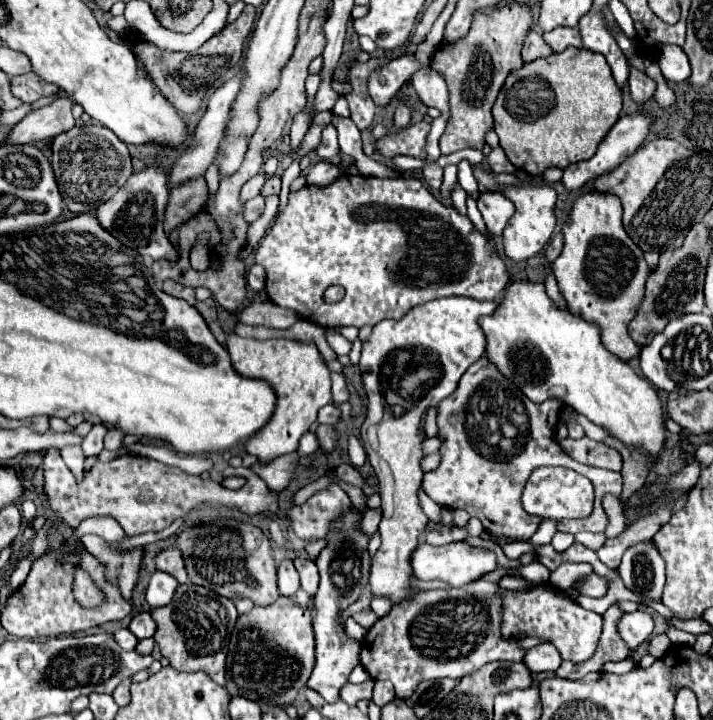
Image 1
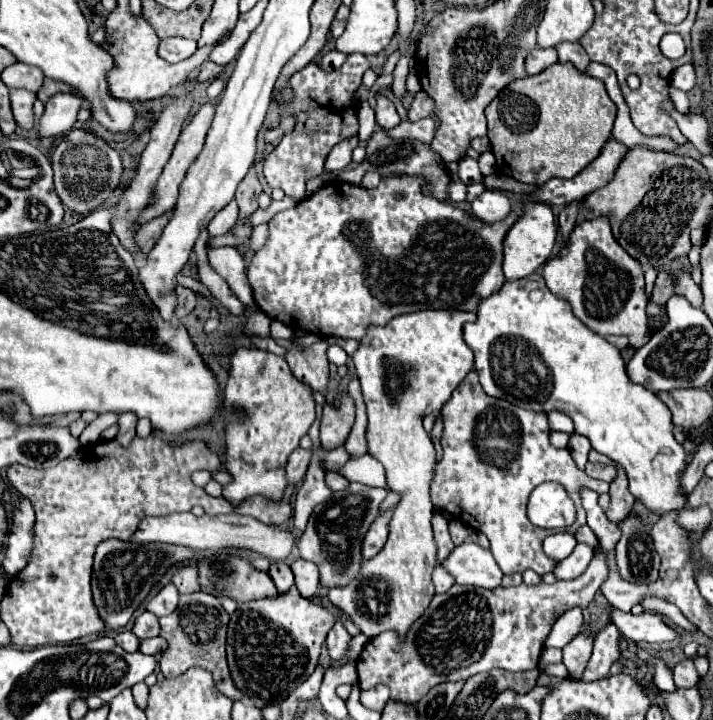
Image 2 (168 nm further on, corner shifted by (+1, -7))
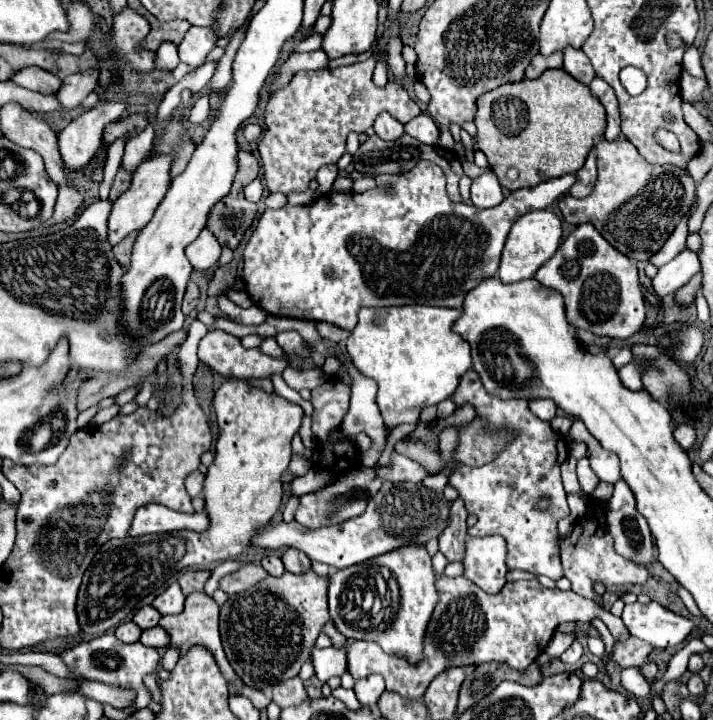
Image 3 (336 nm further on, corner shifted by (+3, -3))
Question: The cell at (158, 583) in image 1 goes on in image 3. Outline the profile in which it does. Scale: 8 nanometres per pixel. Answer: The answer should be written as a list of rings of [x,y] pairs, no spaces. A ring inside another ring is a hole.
[[[172,583],[162,595],[158,595],[154,599],[154,607],[162,613],[162,615],[172,615],[172,613],[180,613],[184,609],[184,593],[180,589],[178,583]]]

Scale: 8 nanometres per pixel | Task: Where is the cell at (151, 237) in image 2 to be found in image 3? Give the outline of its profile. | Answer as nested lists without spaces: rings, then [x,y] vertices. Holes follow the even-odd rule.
[[[130,233],[124,241],[120,241],[116,247],[114,247],[114,255],[116,255],[116,261],[126,267],[130,263],[130,251],[132,251],[132,245],[134,245],[134,239],[136,239],[138,233]]]

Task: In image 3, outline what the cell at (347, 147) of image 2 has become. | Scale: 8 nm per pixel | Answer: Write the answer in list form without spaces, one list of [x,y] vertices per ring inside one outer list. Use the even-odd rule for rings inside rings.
[[[324,165],[324,167],[318,171],[318,177],[316,177],[316,181],[318,181],[318,191],[320,191],[320,193],[324,193],[324,191],[328,193],[336,177],[338,177],[336,165]]]

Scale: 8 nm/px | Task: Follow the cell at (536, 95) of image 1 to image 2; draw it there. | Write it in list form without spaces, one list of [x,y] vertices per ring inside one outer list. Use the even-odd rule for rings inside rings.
[[[554,63],[540,71],[538,75],[528,75],[524,79],[512,81],[500,95],[486,107],[488,117],[488,139],[492,153],[496,157],[496,171],[500,175],[510,175],[516,181],[530,185],[544,185],[554,177],[572,179],[578,175],[608,141],[612,125],[616,119],[616,105],[606,93],[600,79],[594,79],[578,71],[572,63]]]

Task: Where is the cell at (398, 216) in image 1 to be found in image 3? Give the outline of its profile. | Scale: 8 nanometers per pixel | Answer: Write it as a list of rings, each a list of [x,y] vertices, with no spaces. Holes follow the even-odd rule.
[[[420,161],[408,173],[378,175],[372,191],[330,191],[310,205],[288,203],[282,209],[266,209],[244,249],[242,279],[250,299],[272,315],[328,321],[348,331],[354,329],[360,307],[414,303],[460,307],[472,287],[498,271],[500,253],[512,223],[528,211],[546,209],[566,195],[574,181],[574,175],[548,179],[536,187],[512,191],[492,209],[478,209],[466,203],[452,203],[446,195],[442,169],[432,161]]]

